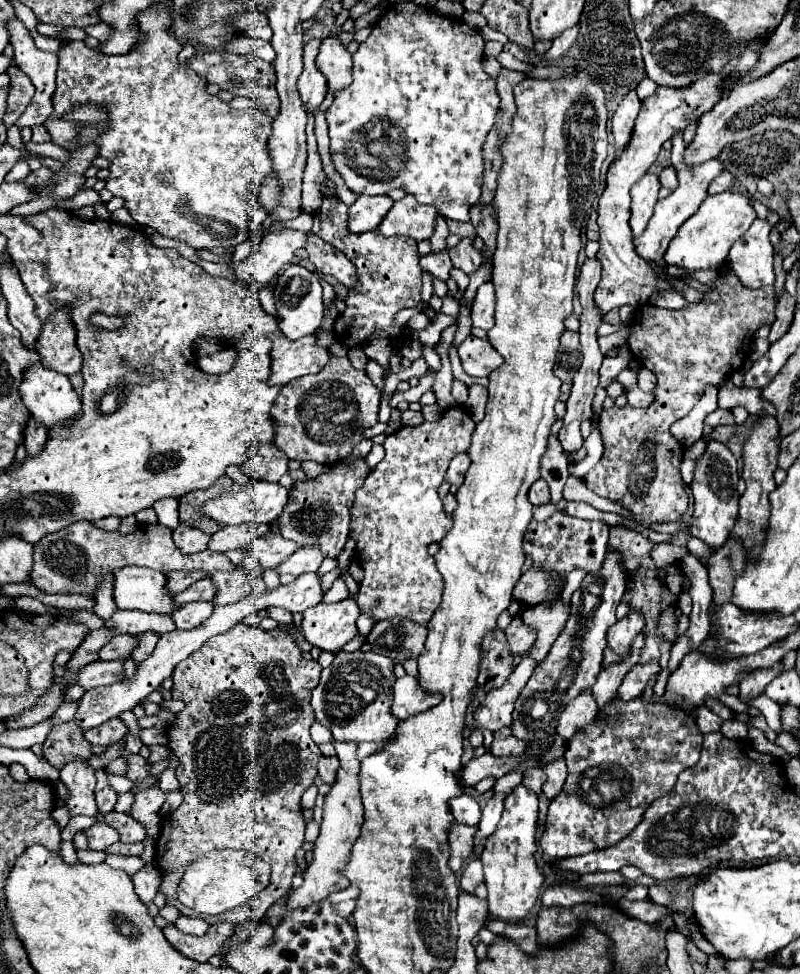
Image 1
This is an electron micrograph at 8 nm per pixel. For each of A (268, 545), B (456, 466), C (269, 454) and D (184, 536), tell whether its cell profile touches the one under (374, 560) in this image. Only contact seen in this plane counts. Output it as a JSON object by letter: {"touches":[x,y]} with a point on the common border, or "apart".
{"A":"apart","B":{"touches":[449,462]},"C":"apart","D":"apart"}

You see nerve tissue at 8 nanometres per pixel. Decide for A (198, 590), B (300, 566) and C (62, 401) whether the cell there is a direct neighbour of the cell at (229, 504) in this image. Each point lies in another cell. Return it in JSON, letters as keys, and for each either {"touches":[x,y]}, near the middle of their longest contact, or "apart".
{"A":"apart","B":"apart","C":"apart"}

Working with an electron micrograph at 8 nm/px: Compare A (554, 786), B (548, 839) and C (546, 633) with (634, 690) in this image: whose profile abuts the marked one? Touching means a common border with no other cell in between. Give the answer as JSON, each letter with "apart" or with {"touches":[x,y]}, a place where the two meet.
{"A":"apart","B":{"touches":[626,701]},"C":"apart"}

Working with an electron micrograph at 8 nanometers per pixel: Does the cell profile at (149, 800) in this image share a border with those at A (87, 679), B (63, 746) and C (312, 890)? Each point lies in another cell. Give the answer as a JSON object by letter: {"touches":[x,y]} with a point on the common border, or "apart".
{"A":"apart","B":"apart","C":"apart"}

